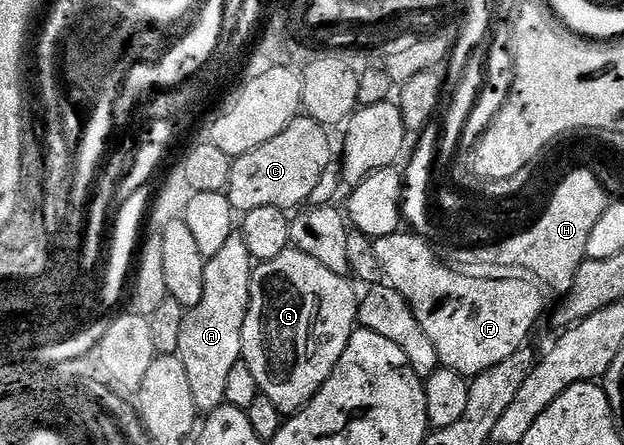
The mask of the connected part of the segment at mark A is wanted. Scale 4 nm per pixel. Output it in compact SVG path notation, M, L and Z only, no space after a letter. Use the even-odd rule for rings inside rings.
M241 234L231 235L218 254L206 257L205 290L201 290L201 302L197 302L197 306L189 309L183 317L177 353L185 368L185 375L189 378L189 391L193 394L196 413L206 414L214 408L223 407L225 381L233 371L233 366L241 363L252 267L249 246L245 246Z

